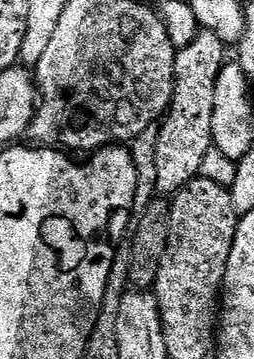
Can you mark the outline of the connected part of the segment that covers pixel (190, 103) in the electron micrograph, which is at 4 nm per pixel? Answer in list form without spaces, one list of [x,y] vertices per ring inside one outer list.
[[[201,30],[189,46],[177,53],[173,100],[160,121],[161,133],[157,136],[157,153],[153,156],[153,164],[157,167],[157,188],[161,191],[158,193],[176,194],[201,175],[203,160],[213,147],[211,114],[215,110],[215,82],[227,63],[225,51],[227,45],[219,37]]]

